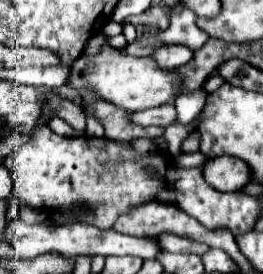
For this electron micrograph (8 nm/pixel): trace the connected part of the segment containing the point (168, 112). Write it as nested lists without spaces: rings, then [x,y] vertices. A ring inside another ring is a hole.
[[[171,103],[161,105],[161,107],[153,107],[149,111],[141,111],[141,113],[133,113],[133,121],[147,127],[147,125],[157,125],[167,129],[169,125],[177,123],[177,111]]]

